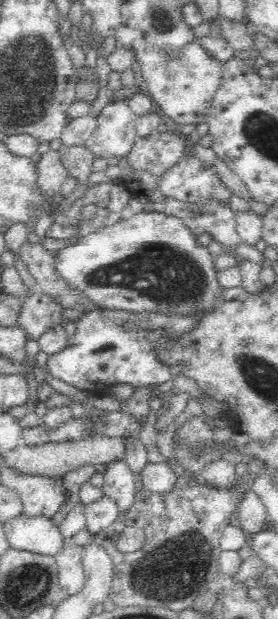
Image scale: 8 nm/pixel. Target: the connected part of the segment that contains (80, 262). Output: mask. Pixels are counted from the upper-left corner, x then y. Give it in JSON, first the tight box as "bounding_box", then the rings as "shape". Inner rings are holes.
{"bounding_box":[54,211,222,314],"shape":[[[140,211],[134,214],[130,218],[120,219],[118,222],[111,224],[110,226],[101,228],[100,230],[85,234],[76,238],[68,246],[64,246],[62,250],[58,250],[55,254],[54,269],[58,273],[58,277],[62,278],[62,281],[72,289],[72,291],[78,291],[82,297],[86,297],[92,305],[97,308],[112,308],[114,310],[134,310],[135,312],[144,312],[144,310],[159,310],[159,312],[173,312],[173,314],[188,314],[188,312],[194,312],[199,310],[203,312],[213,311],[221,303],[222,288],[218,284],[217,272],[214,271],[213,256],[208,252],[208,249],[203,246],[197,237],[190,232],[190,229],[183,223],[183,220],[156,211]]]}

